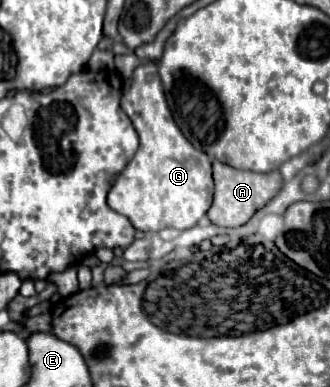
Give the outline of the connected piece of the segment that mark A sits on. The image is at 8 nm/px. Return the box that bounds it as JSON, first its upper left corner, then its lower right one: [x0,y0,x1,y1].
[209,160,283,228]

